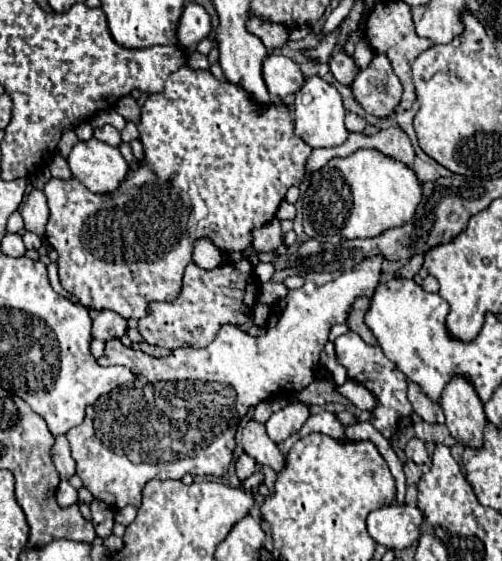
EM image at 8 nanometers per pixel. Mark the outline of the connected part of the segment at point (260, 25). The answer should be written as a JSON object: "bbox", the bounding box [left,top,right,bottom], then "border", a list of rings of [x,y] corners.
{"bbox":[247,16,291,50],"border":[[[251,16],[247,22],[247,30],[253,32],[255,36],[261,38],[261,42],[267,46],[267,50],[275,50],[275,48],[283,48],[289,42],[289,34],[291,30],[283,24],[273,24],[261,16]]]}

